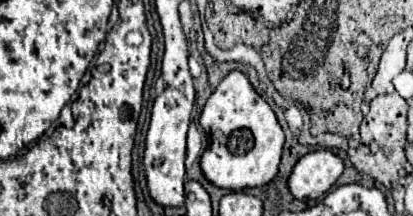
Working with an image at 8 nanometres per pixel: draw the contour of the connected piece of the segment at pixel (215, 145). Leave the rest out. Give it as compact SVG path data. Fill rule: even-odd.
M232 70L206 100L200 116L200 126L208 136L208 148L200 158L204 176L220 188L244 190L266 186L276 174L284 150L284 132L274 110L250 84L250 78Z

